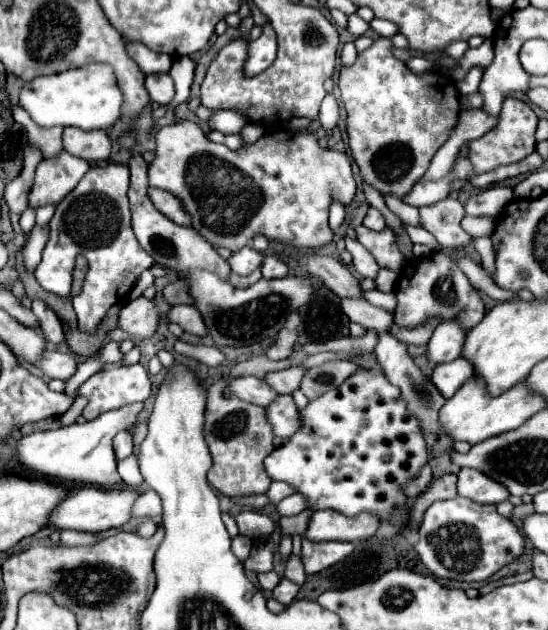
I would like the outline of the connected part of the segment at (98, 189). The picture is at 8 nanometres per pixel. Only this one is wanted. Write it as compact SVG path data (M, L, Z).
M110 163L104 169L90 169L76 185L76 189L56 205L56 213L50 221L50 231L58 233L52 233L52 237L48 239L42 253L42 263L34 271L34 277L42 289L56 295L70 293L72 263L76 255L80 253L88 259L90 269L86 275L86 283L82 287L82 293L72 299L74 311L78 315L78 327L82 331L94 331L106 311L114 303L118 303L120 295L126 295L138 281L140 273L154 263L150 253L146 253L136 241L130 227L130 209L126 195L128 183L130 175L126 165Z

